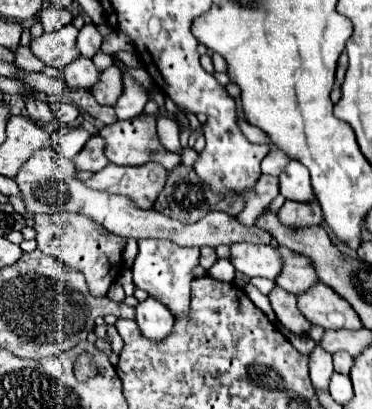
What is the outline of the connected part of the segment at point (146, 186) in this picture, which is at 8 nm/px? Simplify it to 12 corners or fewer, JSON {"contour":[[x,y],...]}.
{"contour":[[109,163],[85,185],[151,209],[165,185],[159,163]]}

